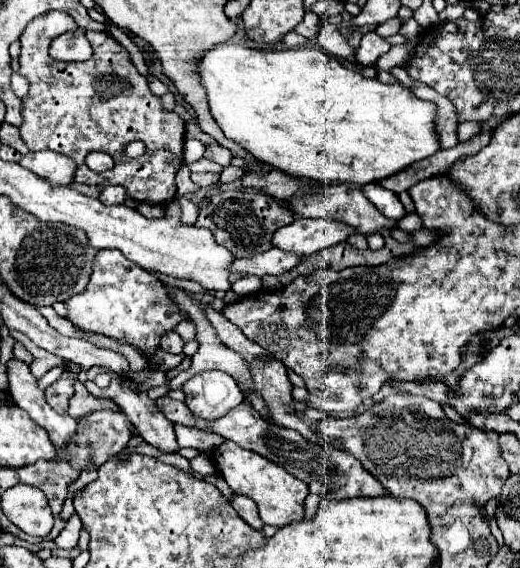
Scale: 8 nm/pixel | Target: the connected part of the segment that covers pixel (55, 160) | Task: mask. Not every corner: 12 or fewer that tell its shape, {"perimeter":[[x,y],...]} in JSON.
{"perimeter":[[28,152],[20,166],[54,186],[74,182],[74,160],[58,152]]}

